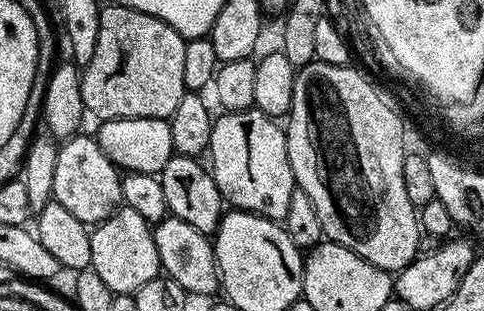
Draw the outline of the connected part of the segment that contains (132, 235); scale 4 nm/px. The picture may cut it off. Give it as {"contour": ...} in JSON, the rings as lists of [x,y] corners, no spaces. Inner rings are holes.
{"contour":[[[122,206],[118,211],[97,225],[91,231],[92,258],[90,268],[100,276],[101,281],[114,294],[133,294],[144,286],[144,282],[152,282],[162,272],[160,254],[156,250],[154,229],[136,210]]]}

